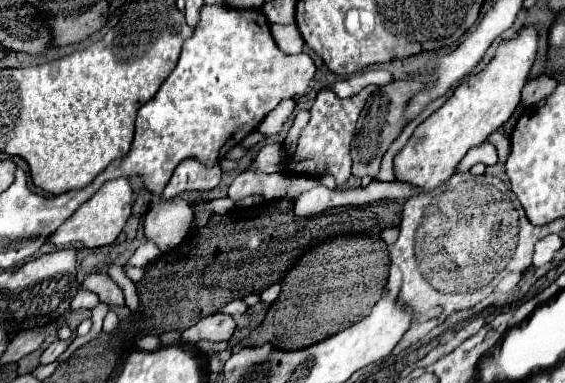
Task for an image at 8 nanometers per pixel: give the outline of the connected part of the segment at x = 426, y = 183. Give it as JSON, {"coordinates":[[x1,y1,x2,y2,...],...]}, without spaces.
{"coordinates":[[525,27,513,39,505,41,485,71,463,83,439,111,413,131,407,145,393,159,395,179,419,187,421,193,429,193,447,183,455,175,455,169,467,151,481,145,513,115,535,55,537,31,533,27]]}

